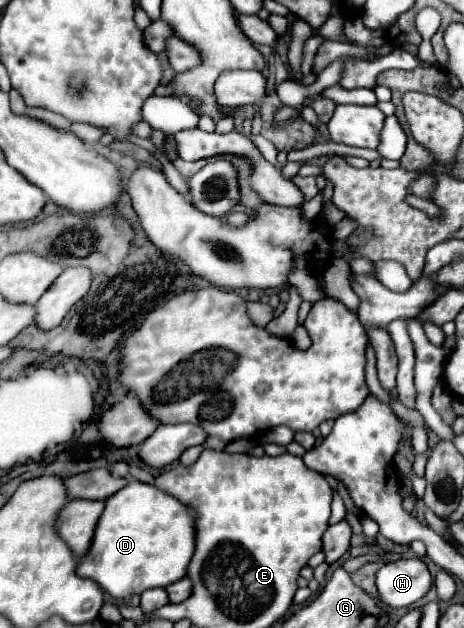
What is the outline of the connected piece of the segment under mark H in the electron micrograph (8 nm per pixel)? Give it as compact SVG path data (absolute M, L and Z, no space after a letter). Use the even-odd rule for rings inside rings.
M400 558L384 564L376 574L380 598L392 606L402 608L420 600L432 584L432 576L420 558Z

